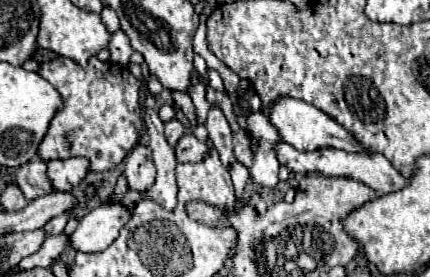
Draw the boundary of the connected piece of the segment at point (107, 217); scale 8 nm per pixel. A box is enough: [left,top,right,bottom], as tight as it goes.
[71,204,129,254]

